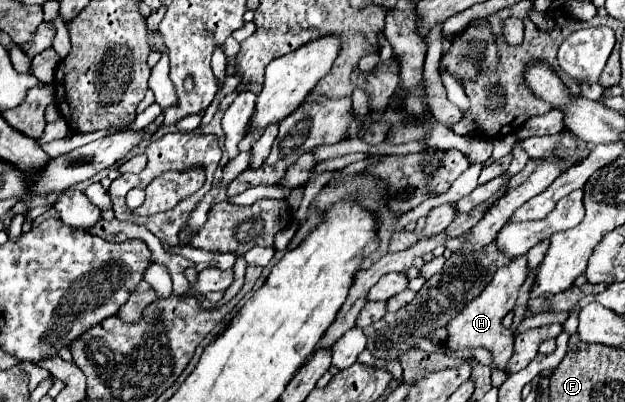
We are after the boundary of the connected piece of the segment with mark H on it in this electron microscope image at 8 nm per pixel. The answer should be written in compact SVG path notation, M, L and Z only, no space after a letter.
M518 256L514 258L510 264L502 266L492 282L482 290L480 296L476 296L456 318L450 320L450 336L446 340L446 348L452 348L452 350L458 350L458 348L474 348L474 346L484 346L492 352L494 356L494 364L504 370L506 362L510 360L512 356L512 350L514 350L514 336L510 334L508 328L502 326L502 318L514 308L516 304L516 298L518 298L518 290L520 286L524 284L526 280L526 274L528 274L528 268L526 268L526 256Z

